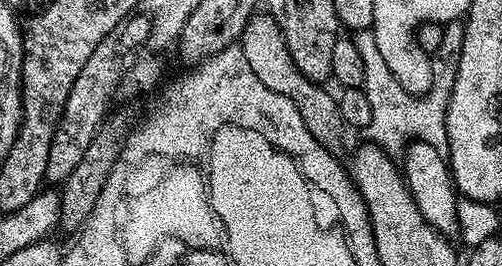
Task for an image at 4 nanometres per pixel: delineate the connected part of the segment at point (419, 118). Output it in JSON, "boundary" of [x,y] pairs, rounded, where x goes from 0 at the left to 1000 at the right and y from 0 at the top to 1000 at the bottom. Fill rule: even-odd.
{"boundary":[[[918,79],[886,86],[884,154],[869,180],[861,241],[861,331],[849,353],[805,346],[789,286],[773,263],[773,241],[751,184],[743,109],[715,113],[703,124],[709,180],[725,211],[725,327],[733,391],[741,391],[741,451],[733,477],[735,530],[759,549],[771,571],[807,568],[823,530],[843,530],[873,560],[882,583],[896,575],[896,530],[888,492],[888,410],[908,316],[908,263],[916,256],[916,195],[924,180],[926,94]]]}

